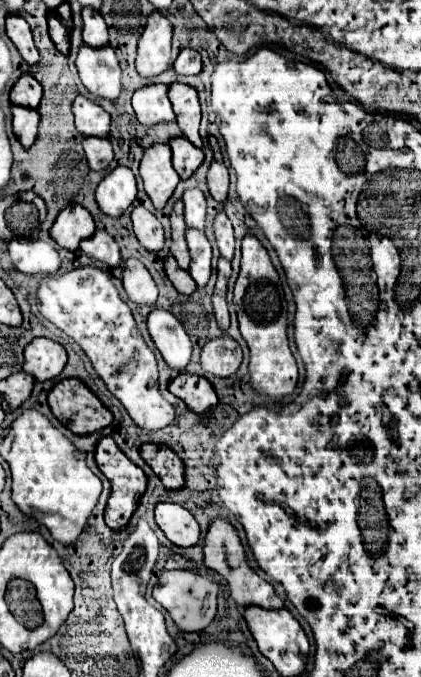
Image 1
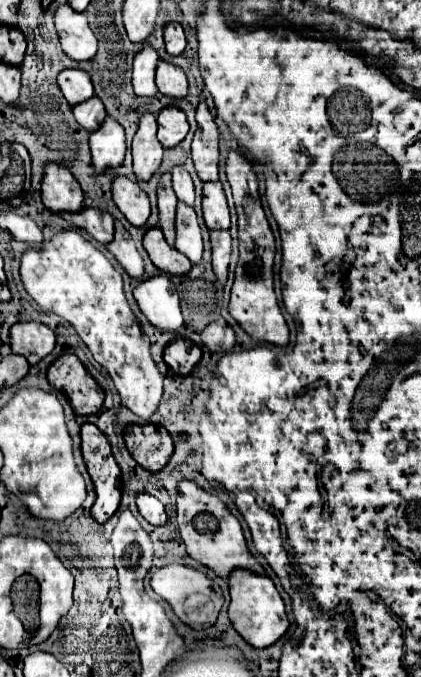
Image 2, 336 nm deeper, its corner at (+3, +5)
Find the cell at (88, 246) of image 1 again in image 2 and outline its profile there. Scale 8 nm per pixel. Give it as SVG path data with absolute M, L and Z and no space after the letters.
M82 209L80 213L64 213L62 217L104 245L114 239L114 219L108 213L98 209Z

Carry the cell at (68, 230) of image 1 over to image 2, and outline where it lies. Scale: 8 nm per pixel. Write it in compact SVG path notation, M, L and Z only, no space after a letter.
M48 165L42 181L42 203L52 213L78 213L84 207L84 197L78 181L60 169L58 165Z

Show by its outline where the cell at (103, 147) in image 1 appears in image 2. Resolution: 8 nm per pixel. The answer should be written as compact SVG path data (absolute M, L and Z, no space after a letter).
M92 97L82 105L74 105L74 117L80 123L80 127L84 127L88 133L94 133L96 129L102 127L106 119L106 111L102 101L98 97Z

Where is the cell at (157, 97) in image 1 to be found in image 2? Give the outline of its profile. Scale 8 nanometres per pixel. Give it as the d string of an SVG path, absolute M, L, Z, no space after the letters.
M146 47L136 55L134 73L132 73L132 85L134 85L136 95L154 97L158 93L156 83L154 83L158 61L160 61L160 57L152 47Z

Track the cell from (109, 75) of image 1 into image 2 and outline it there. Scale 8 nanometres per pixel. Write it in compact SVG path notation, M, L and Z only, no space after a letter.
M62 5L56 11L56 31L64 53L74 61L90 61L96 57L98 39L92 33L86 13L76 13L70 5Z

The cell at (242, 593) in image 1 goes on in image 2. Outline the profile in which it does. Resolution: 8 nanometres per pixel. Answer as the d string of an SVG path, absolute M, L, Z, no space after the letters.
M180 481L176 507L178 507L178 529L186 543L186 551L192 559L206 565L222 579L226 579L236 569L246 569L264 575L262 565L246 547L246 539L242 535L238 519L228 511L228 507L218 497L206 493L192 481Z

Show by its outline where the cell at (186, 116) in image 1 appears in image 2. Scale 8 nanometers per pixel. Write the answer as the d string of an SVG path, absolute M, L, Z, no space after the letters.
M160 61L156 79L158 79L158 91L162 95L172 97L172 99L184 99L188 95L188 79L180 67Z

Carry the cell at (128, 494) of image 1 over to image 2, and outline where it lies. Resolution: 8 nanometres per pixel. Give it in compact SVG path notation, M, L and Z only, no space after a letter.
M92 423L82 425L82 455L96 487L96 503L92 507L92 517L98 523L106 523L120 505L122 473L112 457L108 439Z

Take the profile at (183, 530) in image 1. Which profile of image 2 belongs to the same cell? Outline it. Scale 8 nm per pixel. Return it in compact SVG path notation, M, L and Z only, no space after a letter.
M140 493L138 499L136 499L136 505L138 505L140 515L142 515L150 525L164 525L164 523L168 521L164 503L158 501L156 497L152 497L152 495L148 495L148 493Z

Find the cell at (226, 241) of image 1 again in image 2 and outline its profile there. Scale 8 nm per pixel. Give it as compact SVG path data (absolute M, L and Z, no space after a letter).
M220 181L204 183L202 211L208 229L230 229L230 211Z

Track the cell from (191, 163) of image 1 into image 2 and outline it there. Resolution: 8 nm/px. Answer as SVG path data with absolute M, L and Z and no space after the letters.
M168 107L168 109L160 111L160 115L158 115L158 141L166 149L182 143L186 133L188 133L188 121L180 109Z

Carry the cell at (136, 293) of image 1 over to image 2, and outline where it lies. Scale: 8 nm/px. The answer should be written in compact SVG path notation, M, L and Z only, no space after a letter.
M116 221L116 235L114 235L114 241L108 243L106 249L118 259L118 263L126 269L126 273L128 273L130 277L142 279L142 275L144 275L144 261L142 261L140 253L136 251L130 233L122 227L120 221Z

